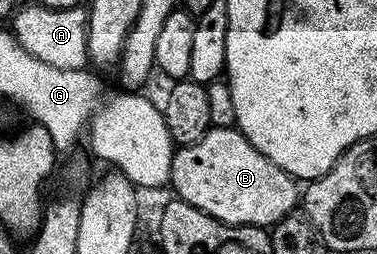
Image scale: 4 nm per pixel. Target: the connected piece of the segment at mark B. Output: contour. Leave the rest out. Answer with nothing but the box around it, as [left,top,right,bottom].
[169,127,300,229]

